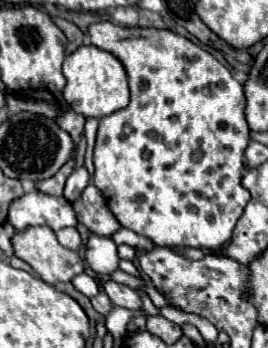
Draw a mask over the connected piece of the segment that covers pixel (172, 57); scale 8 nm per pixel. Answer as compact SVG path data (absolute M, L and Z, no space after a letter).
M100 21L90 25L88 29L92 45L98 49L104 49L112 53L120 63L124 65L128 73L128 83L130 83L130 103L128 107L114 111L106 117L100 119L100 127L96 133L96 147L94 147L94 185L102 191L110 211L118 219L118 223L126 229L132 229L138 235L144 235L152 239L160 247L172 247L172 245L186 245L186 247L200 247L200 249L218 249L226 241L230 241L232 231L236 227L236 221L240 219L246 203L250 201L250 193L240 185L240 177L244 173L244 149L248 145L248 127L246 127L246 117L244 117L244 107L246 107L246 97L244 97L244 85L238 83L232 73L218 61L214 59L206 49L200 45L194 45L190 39L166 31L166 29L154 29L154 27L122 27L110 21Z

